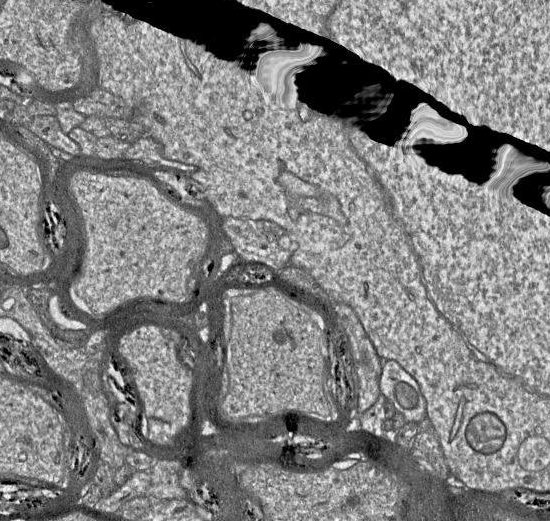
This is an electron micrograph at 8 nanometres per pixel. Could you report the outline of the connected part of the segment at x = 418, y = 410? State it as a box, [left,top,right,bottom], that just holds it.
[380,360,426,423]

